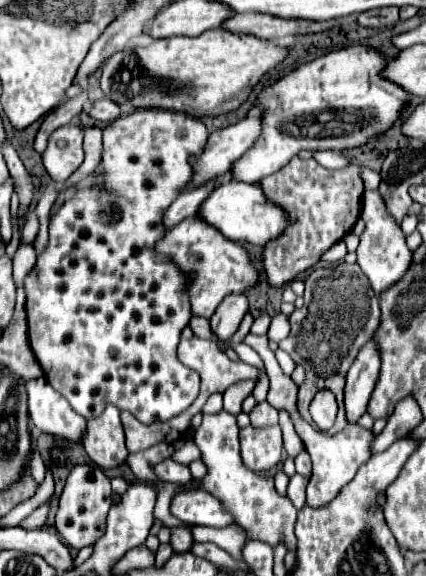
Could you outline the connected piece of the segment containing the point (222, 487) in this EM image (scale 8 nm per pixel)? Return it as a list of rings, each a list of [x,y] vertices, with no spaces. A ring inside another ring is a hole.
[[[225,410],[217,414],[205,414],[193,440],[201,448],[203,462],[209,466],[209,474],[201,480],[199,488],[217,496],[225,504],[225,508],[231,510],[231,514],[237,518],[237,524],[241,524],[247,530],[247,536],[251,540],[263,540],[269,542],[271,546],[277,546],[279,540],[285,540],[287,548],[295,548],[293,526],[297,512],[287,496],[277,494],[271,478],[255,474],[249,468],[243,468],[239,456],[237,418]]]

